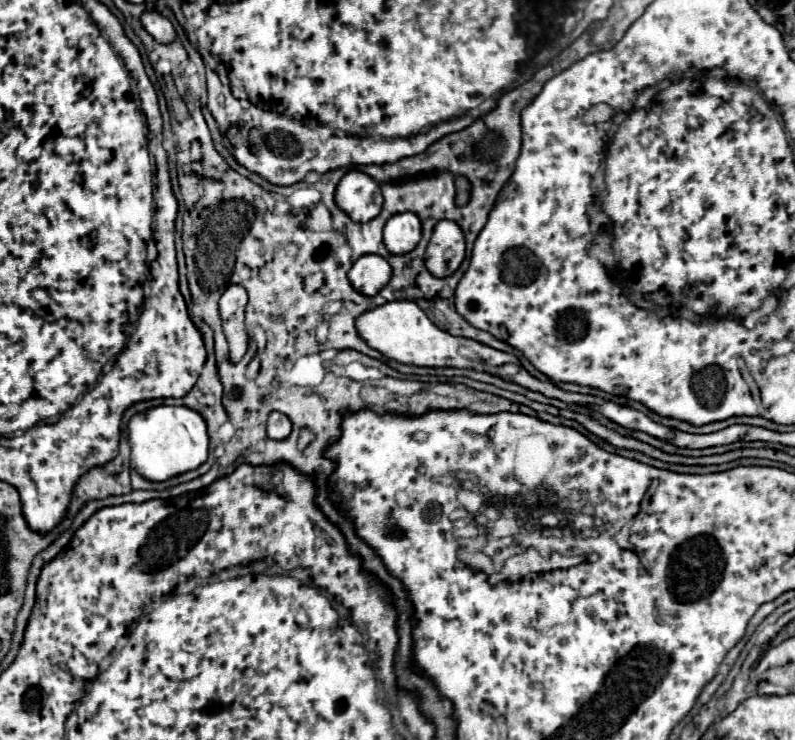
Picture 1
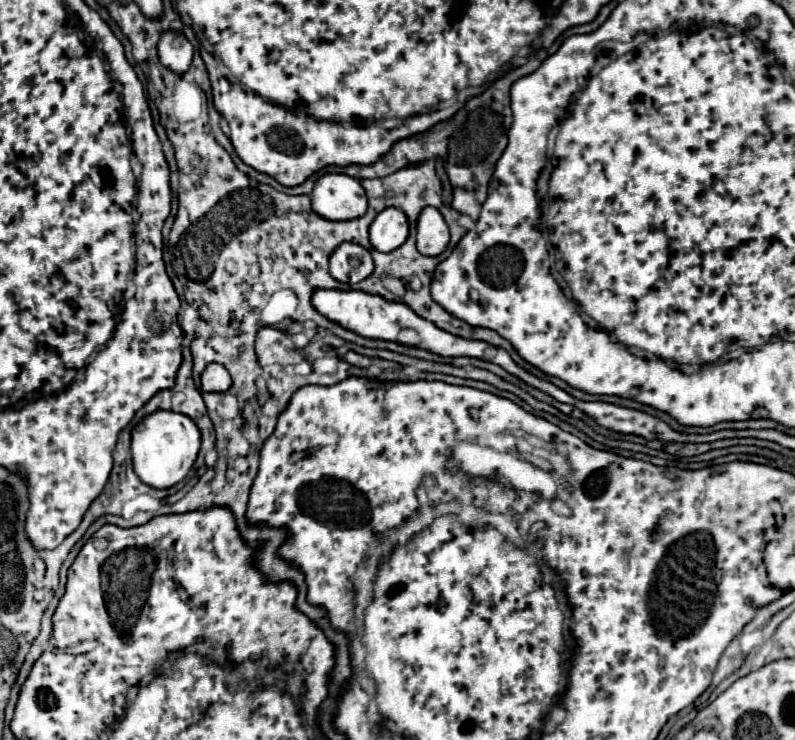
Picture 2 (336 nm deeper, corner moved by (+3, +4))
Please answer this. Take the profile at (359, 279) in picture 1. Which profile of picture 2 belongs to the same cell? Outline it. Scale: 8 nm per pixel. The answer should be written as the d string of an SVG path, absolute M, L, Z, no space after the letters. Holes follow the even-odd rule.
M344 242L330 254L330 274L340 282L356 284L368 278L372 272L374 272L372 256L360 244Z

